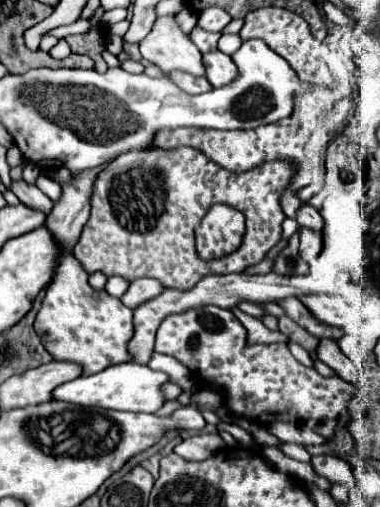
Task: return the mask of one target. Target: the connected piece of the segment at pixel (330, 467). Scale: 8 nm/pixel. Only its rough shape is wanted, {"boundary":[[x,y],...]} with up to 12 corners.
{"boundary":[[332,454],[314,456],[314,470],[330,484],[354,486],[352,466]]}

